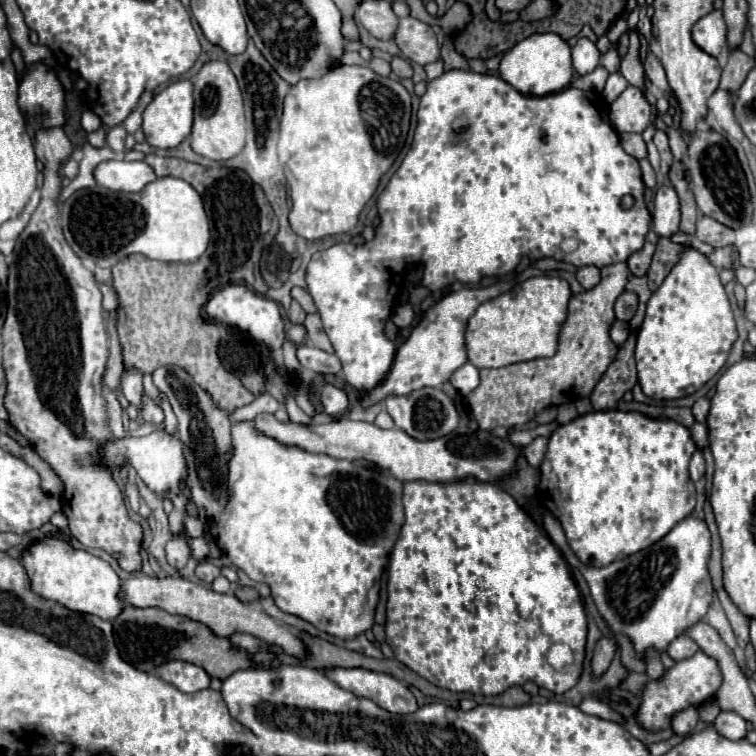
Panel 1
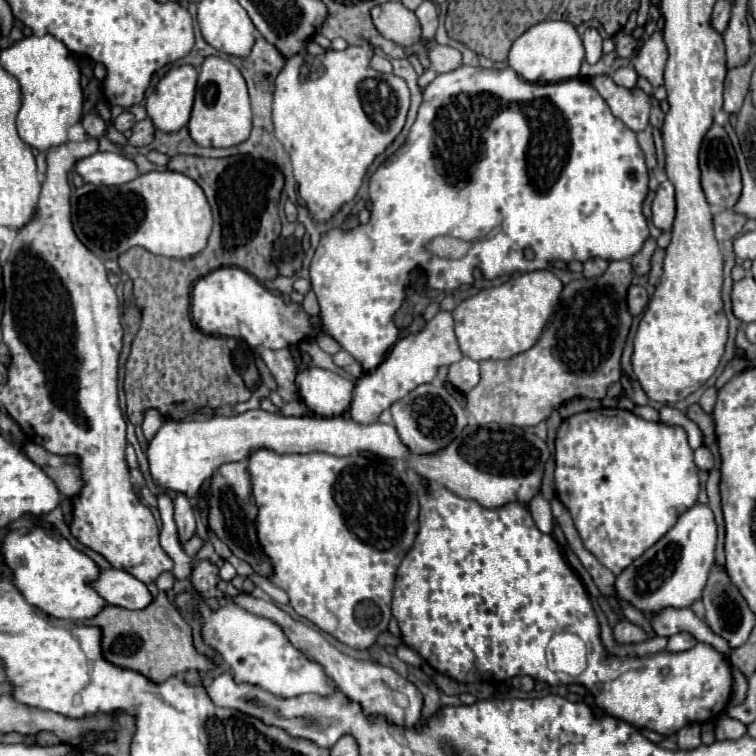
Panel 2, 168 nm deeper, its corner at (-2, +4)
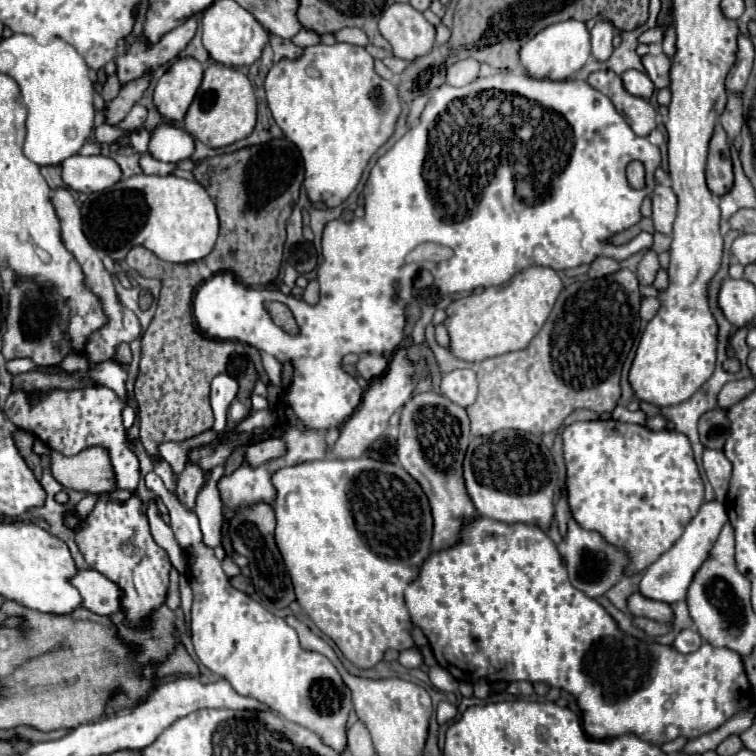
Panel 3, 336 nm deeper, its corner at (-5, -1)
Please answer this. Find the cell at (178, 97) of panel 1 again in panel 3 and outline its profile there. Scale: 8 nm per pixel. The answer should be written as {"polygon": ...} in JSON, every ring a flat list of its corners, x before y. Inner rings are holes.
{"polygon":[[186,56,178,58,158,80,154,90,154,104,158,112,172,122,180,122,186,116,186,108,192,104,194,94,200,88,204,66]]}

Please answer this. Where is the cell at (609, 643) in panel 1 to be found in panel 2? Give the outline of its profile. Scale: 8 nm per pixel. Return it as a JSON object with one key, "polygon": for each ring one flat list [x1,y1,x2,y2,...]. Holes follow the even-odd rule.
{"polygon":[[621,619,621,621,615,625,613,637,615,637,617,643,623,643,623,645,629,645,629,643,641,643,641,641,647,639,645,633,643,633,643,629,637,627,637,625,633,625,633,623,629,623,627,619]]}

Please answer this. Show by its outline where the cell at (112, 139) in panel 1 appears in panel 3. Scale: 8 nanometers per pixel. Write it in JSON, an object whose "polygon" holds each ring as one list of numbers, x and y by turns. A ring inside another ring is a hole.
{"polygon":[[136,104,130,112,128,112,128,116,124,118,124,122,120,124,120,128,124,128,124,130,138,130,138,128,142,128,142,124,144,124,144,120,146,120,146,108,142,106,142,104]]}

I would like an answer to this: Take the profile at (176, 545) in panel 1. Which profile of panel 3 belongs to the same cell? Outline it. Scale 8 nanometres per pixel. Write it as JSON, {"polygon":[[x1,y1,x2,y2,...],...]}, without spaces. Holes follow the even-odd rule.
{"polygon":[[186,462,186,468,182,470,182,474,178,476,178,500,188,506,188,508,194,508,196,504,196,496,198,496,198,490,204,482,204,472,200,468,200,464,196,462]]}

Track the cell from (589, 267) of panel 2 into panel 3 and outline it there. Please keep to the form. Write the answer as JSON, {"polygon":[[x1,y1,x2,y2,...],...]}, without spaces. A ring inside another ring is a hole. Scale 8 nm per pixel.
{"polygon":[[598,258,598,260,594,260,594,262,590,264,588,276,590,276,590,278,602,278,602,276,614,274,616,270,620,270,618,260,614,260,614,258]]}

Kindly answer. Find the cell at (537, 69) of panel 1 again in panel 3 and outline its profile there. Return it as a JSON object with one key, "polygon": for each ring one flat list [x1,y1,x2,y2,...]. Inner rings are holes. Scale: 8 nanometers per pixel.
{"polygon":[[564,20,552,24,538,32,528,44,520,50,520,62,526,72,534,78,550,78,550,80,566,80,574,76,590,56,590,32,580,20]]}

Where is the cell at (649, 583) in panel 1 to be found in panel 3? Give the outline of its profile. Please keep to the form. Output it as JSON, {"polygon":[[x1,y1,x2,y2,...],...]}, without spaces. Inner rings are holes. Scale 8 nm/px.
{"polygon":[[718,500,704,502,700,512,686,526,682,538,666,554,662,554,652,566,648,566,646,574,640,580,640,592,646,598,668,602,668,604,684,600,686,598,686,588,690,586,690,580,694,578,694,572,702,566,702,560,706,560,706,556,708,556,714,540,718,538,726,520,728,520,728,514,726,514,726,508,724,508,722,502,718,502]]}

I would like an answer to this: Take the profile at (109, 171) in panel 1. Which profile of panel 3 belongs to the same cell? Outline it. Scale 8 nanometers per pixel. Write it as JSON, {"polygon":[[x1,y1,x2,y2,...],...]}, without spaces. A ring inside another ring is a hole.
{"polygon":[[70,156,62,164,62,180,68,188,82,194,92,194,110,188,114,180,122,178,120,166,110,156]]}

